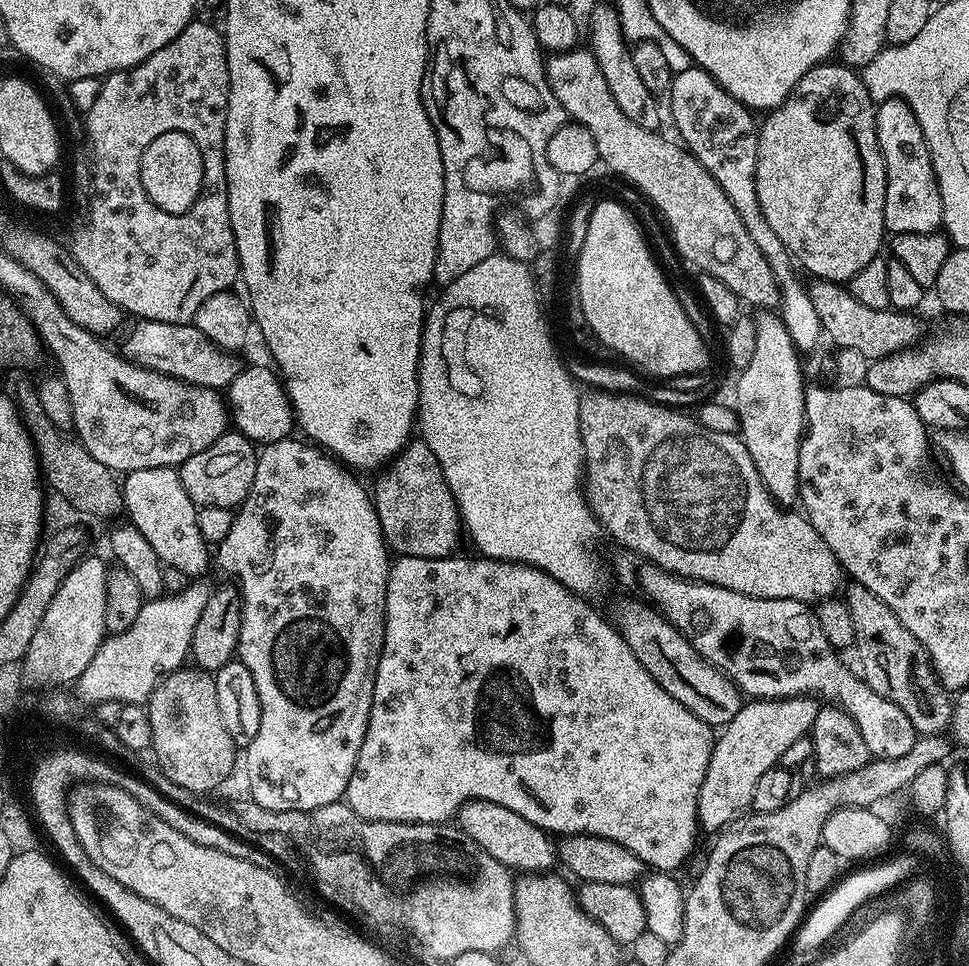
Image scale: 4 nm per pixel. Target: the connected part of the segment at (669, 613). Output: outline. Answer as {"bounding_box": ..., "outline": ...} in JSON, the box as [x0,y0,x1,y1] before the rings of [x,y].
{"bounding_box":[612,547,918,759],"outline":[[[619,547],[616,552],[612,558],[612,570],[621,584],[629,588],[632,594],[639,594],[645,601],[651,602],[663,612],[664,617],[683,636],[688,637],[694,650],[698,650],[698,654],[711,662],[715,668],[725,672],[745,697],[758,700],[785,700],[791,696],[819,698],[829,705],[839,705],[845,712],[850,713],[858,730],[862,730],[862,738],[875,759],[902,758],[902,754],[910,754],[910,750],[914,750],[918,733],[910,718],[906,718],[906,714],[902,714],[902,710],[898,710],[894,702],[882,698],[882,694],[875,692],[857,673],[855,676],[836,657],[839,656],[837,649],[827,640],[815,611],[805,601],[754,598],[738,594],[722,586],[704,584],[701,580],[684,580],[681,576],[673,576],[630,548]]]}

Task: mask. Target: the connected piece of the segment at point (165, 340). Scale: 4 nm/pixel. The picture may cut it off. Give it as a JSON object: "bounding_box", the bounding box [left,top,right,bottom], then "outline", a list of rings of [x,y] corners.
{"bounding_box":[120,320,241,390],"outline":[[[140,320],[135,324],[137,325],[127,334],[120,346],[121,353],[132,363],[154,369],[155,372],[165,373],[187,384],[217,390],[225,389],[227,384],[234,382],[234,378],[240,373],[241,361],[236,361],[237,357],[233,353],[217,348],[204,333],[200,332],[195,323]]]}

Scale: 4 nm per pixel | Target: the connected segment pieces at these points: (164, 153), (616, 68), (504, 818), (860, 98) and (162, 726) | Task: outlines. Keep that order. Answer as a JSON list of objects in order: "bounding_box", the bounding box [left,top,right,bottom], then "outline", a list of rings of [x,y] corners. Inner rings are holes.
[{"bounding_box":[140,131,204,213],"outline":[[[167,131],[146,146],[140,159],[140,177],[147,196],[166,213],[185,213],[200,196],[204,180],[204,163],[201,150],[188,134]]]},{"bounding_box":[588,4,662,131],"outline":[[[598,4],[592,14],[588,25],[590,32],[590,51],[606,78],[606,84],[616,100],[616,104],[630,120],[636,122],[648,130],[659,131],[662,127],[662,116],[660,108],[656,102],[655,93],[647,90],[643,85],[642,78],[639,77],[638,70],[634,67],[634,62],[628,42],[621,30],[621,22],[617,16],[615,7]]]},{"bounding_box":[458,800,557,874],"outline":[[[467,800],[460,807],[458,827],[470,839],[478,842],[478,846],[482,846],[490,858],[502,862],[509,870],[518,868],[517,871],[522,874],[544,874],[557,867],[557,841],[543,828],[534,826],[534,822],[526,822],[522,814],[514,814],[514,810],[506,810],[506,806],[498,802]]]},{"bounding_box":[756,62,886,282],"outline":[[[825,62],[801,78],[793,88],[792,93],[784,99],[783,104],[771,109],[768,116],[759,125],[758,131],[758,170],[756,171],[756,189],[758,190],[758,206],[762,206],[762,214],[766,214],[766,222],[774,229],[774,234],[782,238],[782,246],[791,254],[793,261],[801,269],[809,272],[809,277],[818,280],[834,280],[847,282],[866,266],[866,262],[877,259],[881,255],[880,243],[886,240],[886,229],[884,227],[884,203],[886,202],[886,174],[884,173],[884,159],[878,146],[876,137],[876,109],[870,94],[866,90],[863,79],[853,69],[843,63]]]},{"bounding_box":[146,666,238,794],"outline":[[[185,666],[171,672],[157,684],[156,689],[146,701],[150,730],[152,731],[151,755],[160,764],[166,777],[176,782],[178,786],[199,794],[210,794],[228,775],[232,767],[237,767],[238,745],[232,741],[226,725],[222,723],[222,713],[218,710],[218,690],[216,681],[207,672],[201,672],[195,666]]]}]

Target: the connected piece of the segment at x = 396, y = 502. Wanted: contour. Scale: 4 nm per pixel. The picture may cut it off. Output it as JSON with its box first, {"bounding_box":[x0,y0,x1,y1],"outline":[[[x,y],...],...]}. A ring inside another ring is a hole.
{"bounding_box":[374,438,462,558],"outline":[[[416,438],[405,444],[396,459],[376,478],[374,503],[380,532],[393,553],[442,558],[453,555],[459,549],[456,547],[460,544],[460,536],[462,540],[460,507],[454,502],[454,494],[434,458],[434,450],[430,450],[423,440]]]}

